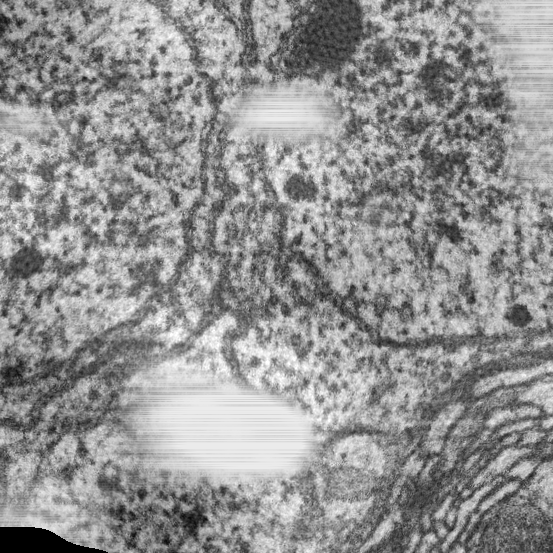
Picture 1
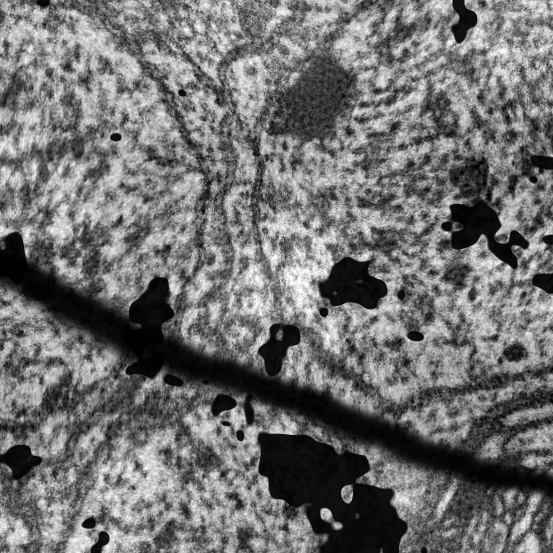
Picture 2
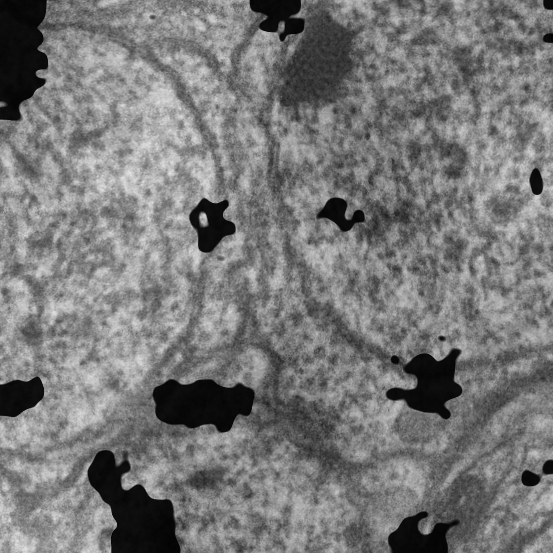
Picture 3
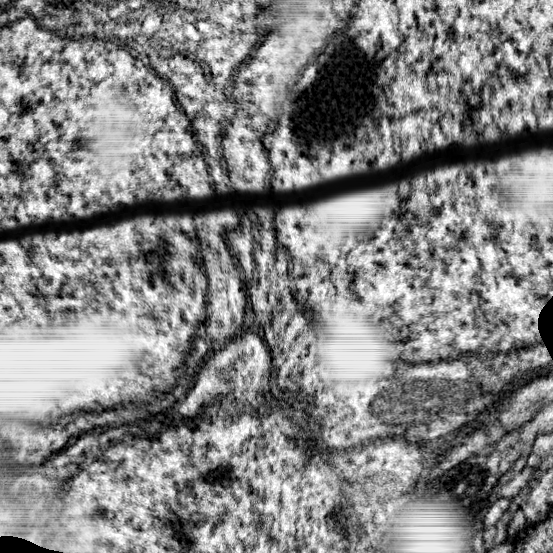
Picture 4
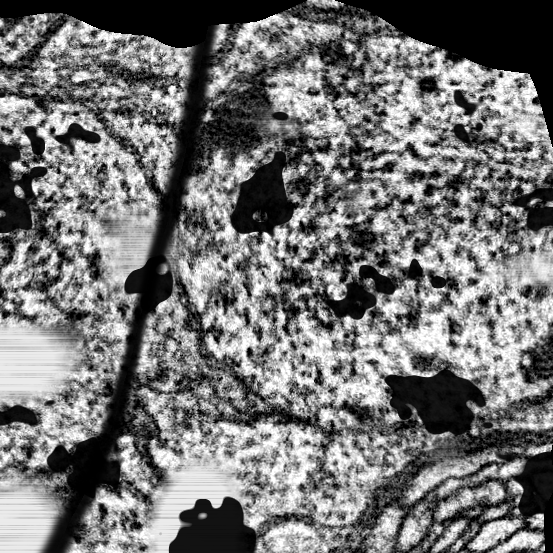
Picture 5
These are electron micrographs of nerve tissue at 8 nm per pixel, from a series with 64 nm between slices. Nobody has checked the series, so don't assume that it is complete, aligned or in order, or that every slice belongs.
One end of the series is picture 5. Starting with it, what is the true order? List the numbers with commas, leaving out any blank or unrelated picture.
5, 1, 2, 3, 4

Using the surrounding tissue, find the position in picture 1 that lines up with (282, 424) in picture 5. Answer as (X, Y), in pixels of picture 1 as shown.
(351, 325)

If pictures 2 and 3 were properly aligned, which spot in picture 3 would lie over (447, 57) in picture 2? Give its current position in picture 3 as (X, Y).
(444, 45)

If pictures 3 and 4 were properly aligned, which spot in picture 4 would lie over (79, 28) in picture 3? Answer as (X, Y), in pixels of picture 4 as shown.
(95, 38)

